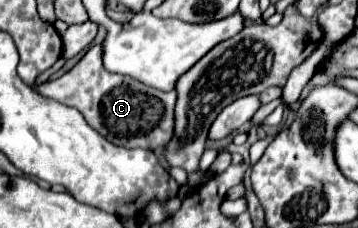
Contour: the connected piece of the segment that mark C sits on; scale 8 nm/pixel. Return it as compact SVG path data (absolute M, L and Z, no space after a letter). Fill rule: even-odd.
M94 45L86 51L86 55L62 77L44 83L44 87L36 87L44 97L60 101L68 107L76 107L90 127L94 127L102 137L110 143L134 149L162 149L162 143L168 143L172 137L172 119L174 119L174 103L176 91L164 93L152 89L128 75L110 73L102 63L102 45Z

